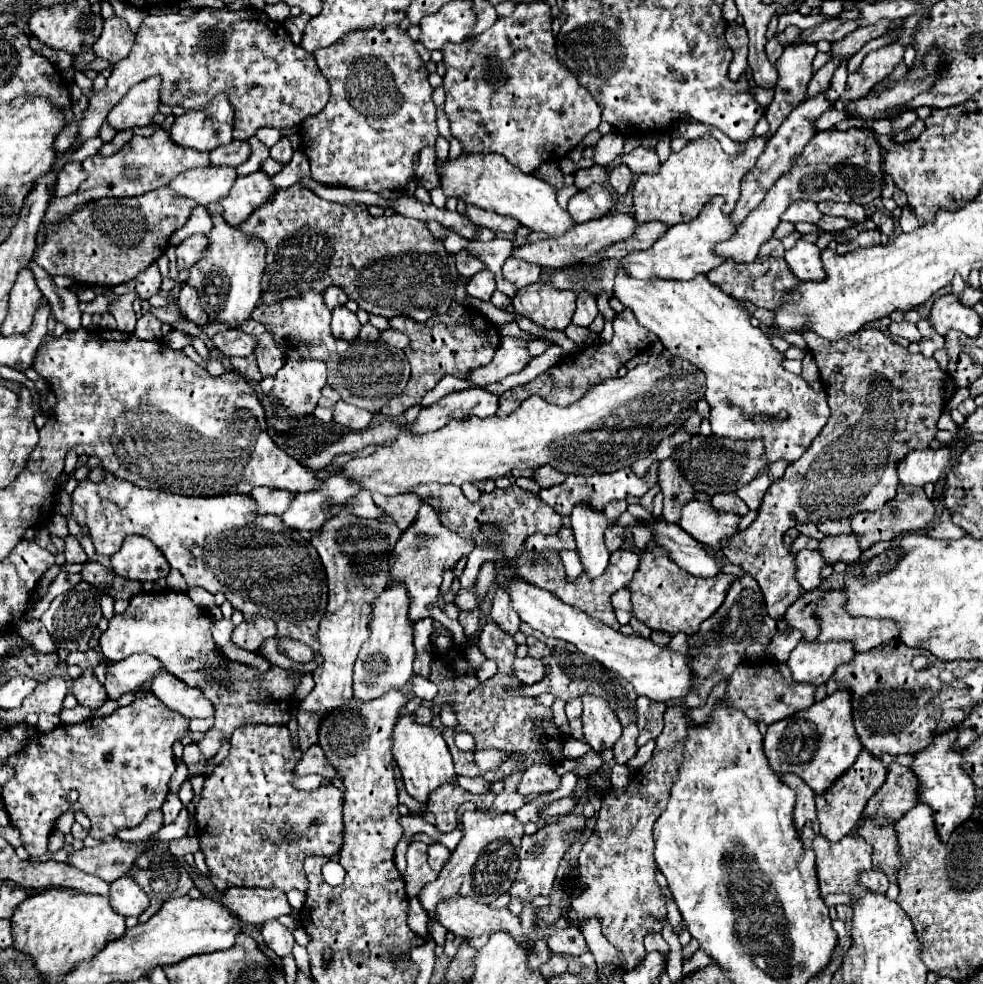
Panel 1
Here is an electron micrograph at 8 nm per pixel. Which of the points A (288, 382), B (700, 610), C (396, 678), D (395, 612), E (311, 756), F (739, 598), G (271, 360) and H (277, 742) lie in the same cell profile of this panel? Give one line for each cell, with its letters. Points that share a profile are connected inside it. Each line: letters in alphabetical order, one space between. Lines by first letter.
A
B
C D
E
F
G
H

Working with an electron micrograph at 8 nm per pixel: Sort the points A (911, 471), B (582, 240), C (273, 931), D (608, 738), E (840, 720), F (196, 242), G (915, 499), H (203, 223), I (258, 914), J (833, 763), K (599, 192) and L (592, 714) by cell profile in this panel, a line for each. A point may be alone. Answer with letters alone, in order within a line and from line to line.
A
B
C
D L
E J
F
G
H
I
K

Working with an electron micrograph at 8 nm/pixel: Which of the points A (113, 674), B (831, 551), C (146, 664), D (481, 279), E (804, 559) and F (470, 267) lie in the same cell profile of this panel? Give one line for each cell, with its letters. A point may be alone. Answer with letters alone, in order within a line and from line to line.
A C
B
D
E
F

